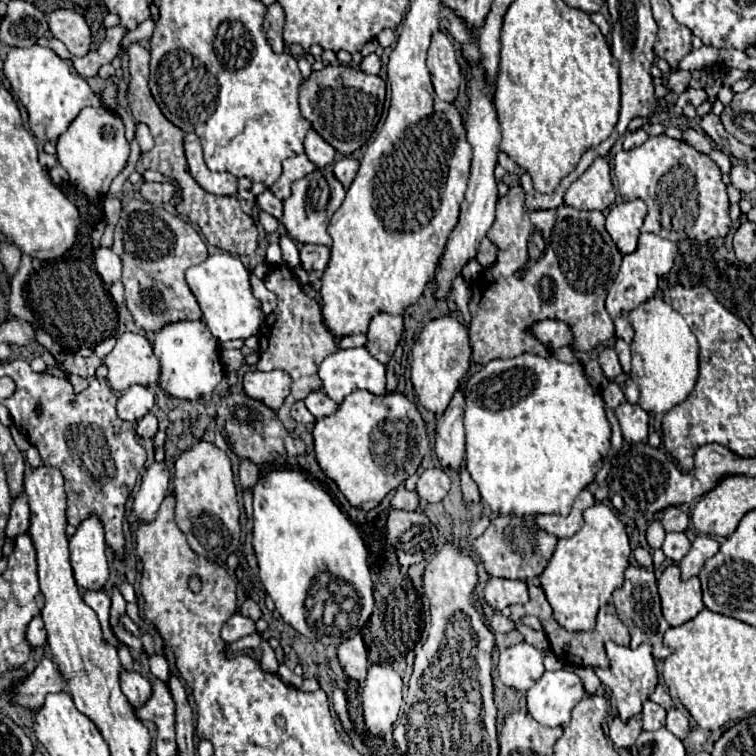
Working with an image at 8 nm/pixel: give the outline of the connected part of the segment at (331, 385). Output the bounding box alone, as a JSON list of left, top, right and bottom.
[319,346,385,404]

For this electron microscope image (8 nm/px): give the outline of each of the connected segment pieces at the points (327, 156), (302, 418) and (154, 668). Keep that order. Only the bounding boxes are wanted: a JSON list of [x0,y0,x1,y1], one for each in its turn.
[[305,130,335,168],[291,402,315,424],[147,655,170,684]]

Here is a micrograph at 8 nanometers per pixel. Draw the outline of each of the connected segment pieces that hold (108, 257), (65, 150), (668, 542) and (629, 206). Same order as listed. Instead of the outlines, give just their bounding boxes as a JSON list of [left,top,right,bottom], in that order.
[[95,248,121,288],[57,108,129,198],[661,532,691,562],[605,200,647,254]]

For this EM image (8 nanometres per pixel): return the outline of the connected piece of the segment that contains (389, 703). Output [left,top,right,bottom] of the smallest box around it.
[361,664,403,736]

